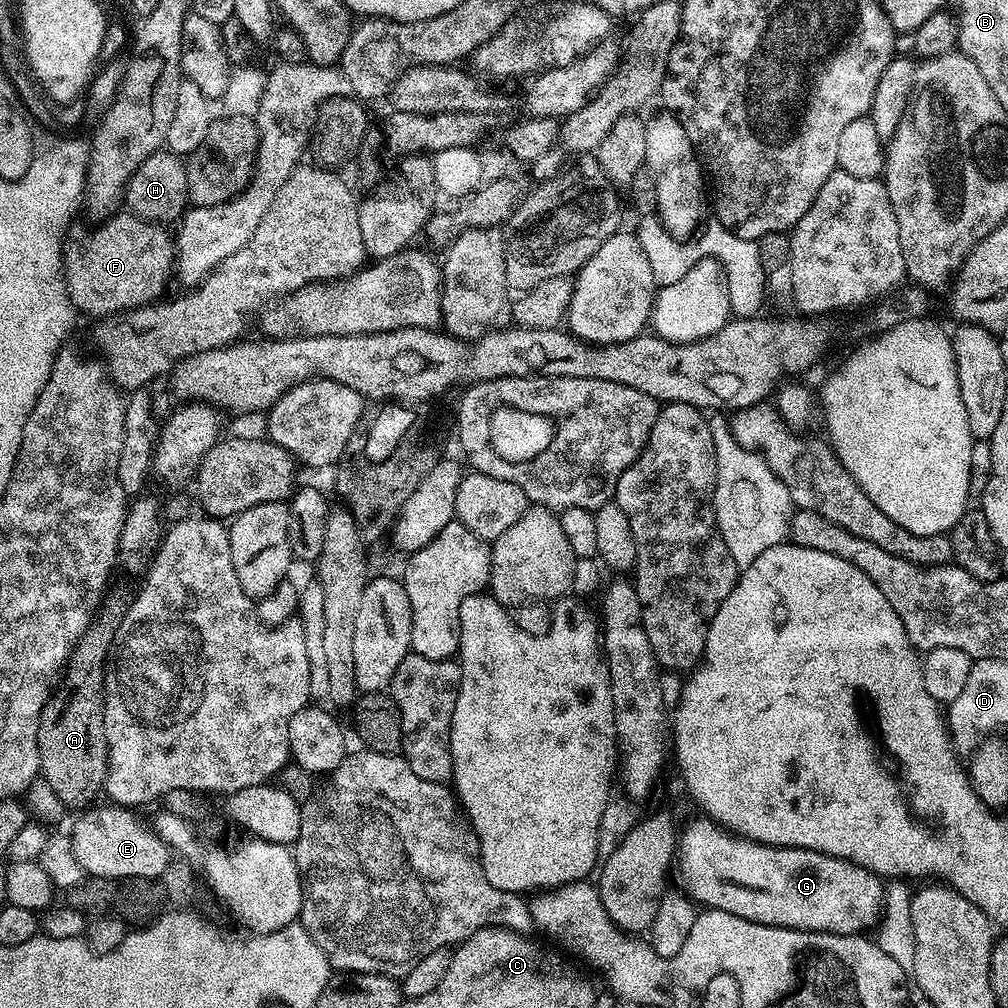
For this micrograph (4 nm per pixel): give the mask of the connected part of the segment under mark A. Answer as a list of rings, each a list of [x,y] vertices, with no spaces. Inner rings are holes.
[[[101,611],[88,625],[66,666],[61,686],[53,693],[40,715],[39,760],[43,781],[54,790],[63,805],[84,808],[91,805],[108,780],[108,743],[105,730],[105,674],[107,659],[119,624],[116,614]]]

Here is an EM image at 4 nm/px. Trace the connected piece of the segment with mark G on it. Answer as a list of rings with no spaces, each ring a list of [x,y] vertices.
[[[703,818],[704,820],[692,820],[678,836],[678,868],[684,878],[683,891],[689,897],[694,898],[697,905],[705,909],[717,908],[726,910],[738,918],[746,918],[750,922],[758,922],[766,926],[778,926],[779,928],[797,928],[807,932],[829,932],[830,934],[842,934],[843,936],[858,936],[861,934],[871,933],[871,928],[875,929],[882,920],[882,905],[884,902],[885,885],[881,877],[876,876],[870,870],[858,866],[849,860],[834,858],[830,854],[822,854],[818,850],[806,850],[805,848],[771,848],[768,844],[759,844],[753,840],[748,840],[744,836],[737,836],[736,833],[721,828],[715,820]]]

